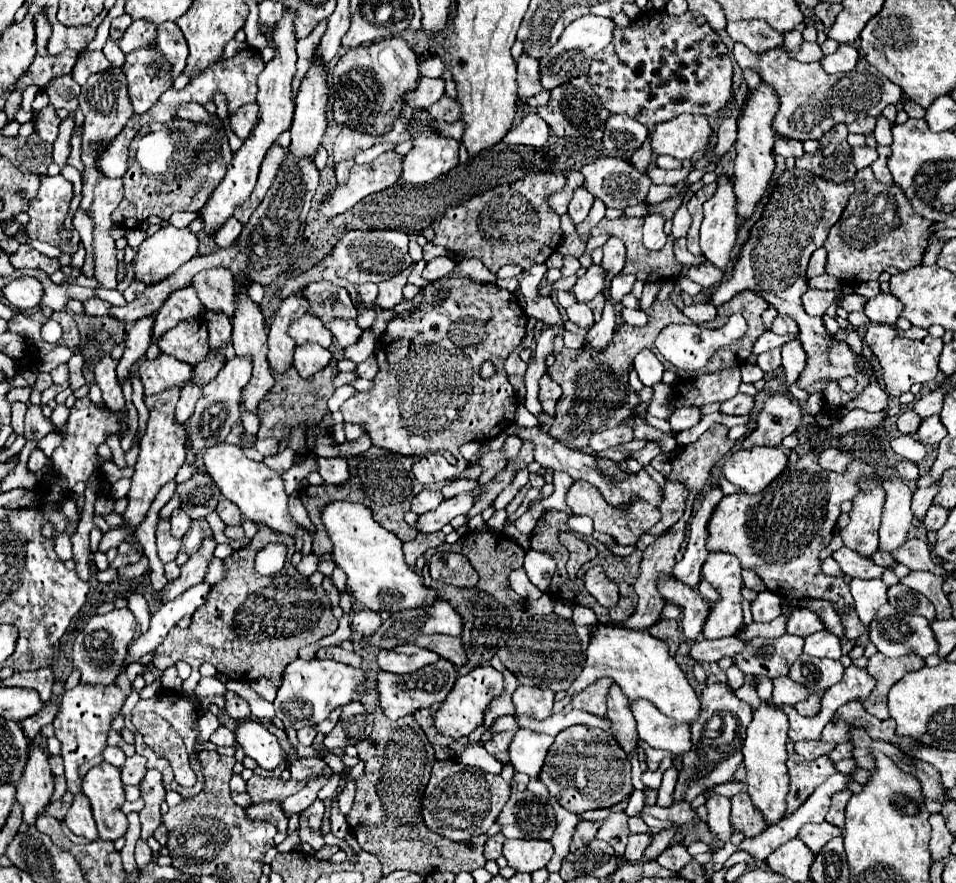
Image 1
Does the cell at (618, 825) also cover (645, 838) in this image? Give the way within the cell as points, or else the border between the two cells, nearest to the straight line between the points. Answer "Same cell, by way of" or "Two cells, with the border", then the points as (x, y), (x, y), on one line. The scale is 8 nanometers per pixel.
Two cells, with the border (621, 858), (624, 856), (627, 840), (631, 834)

